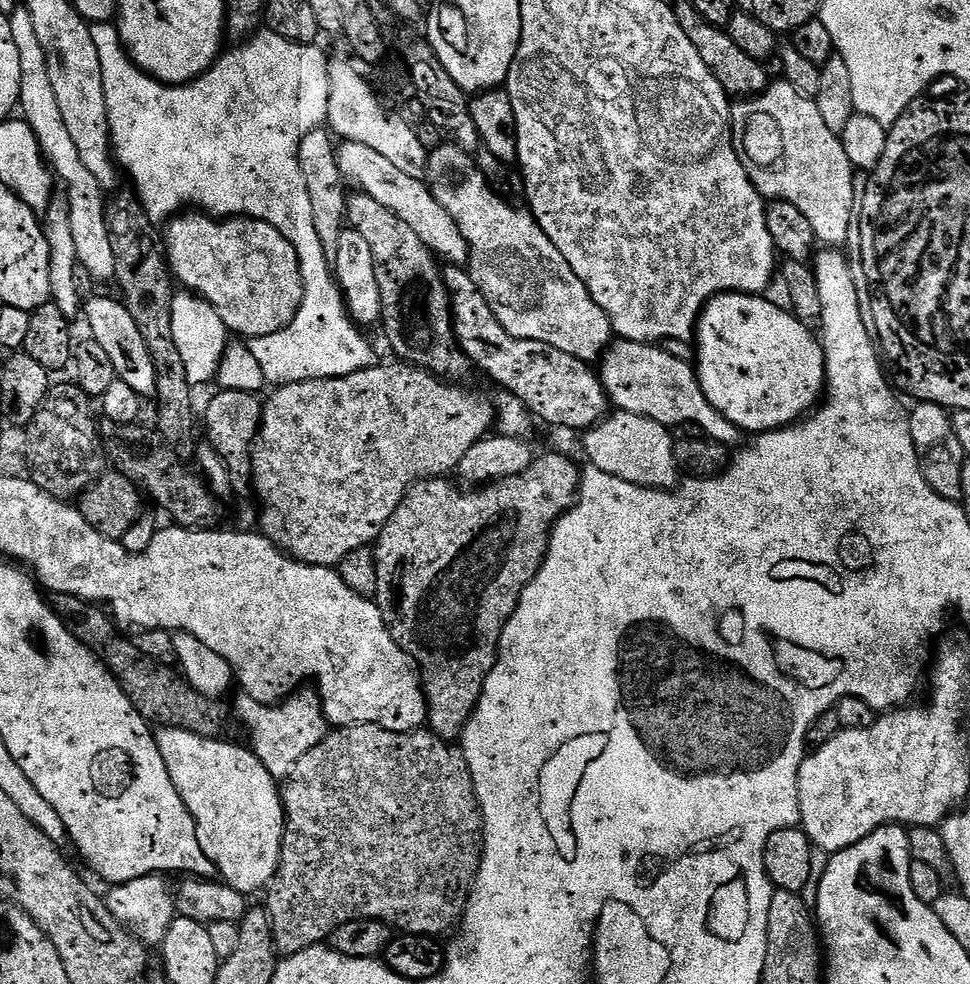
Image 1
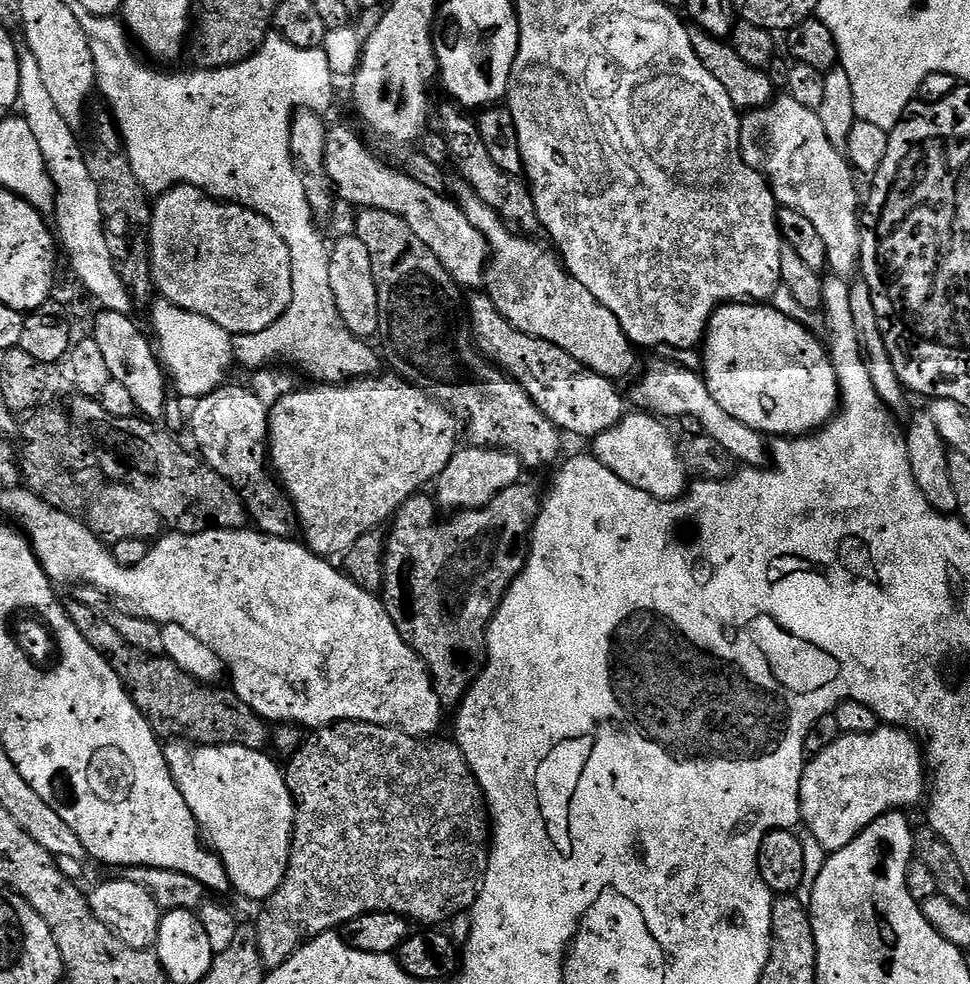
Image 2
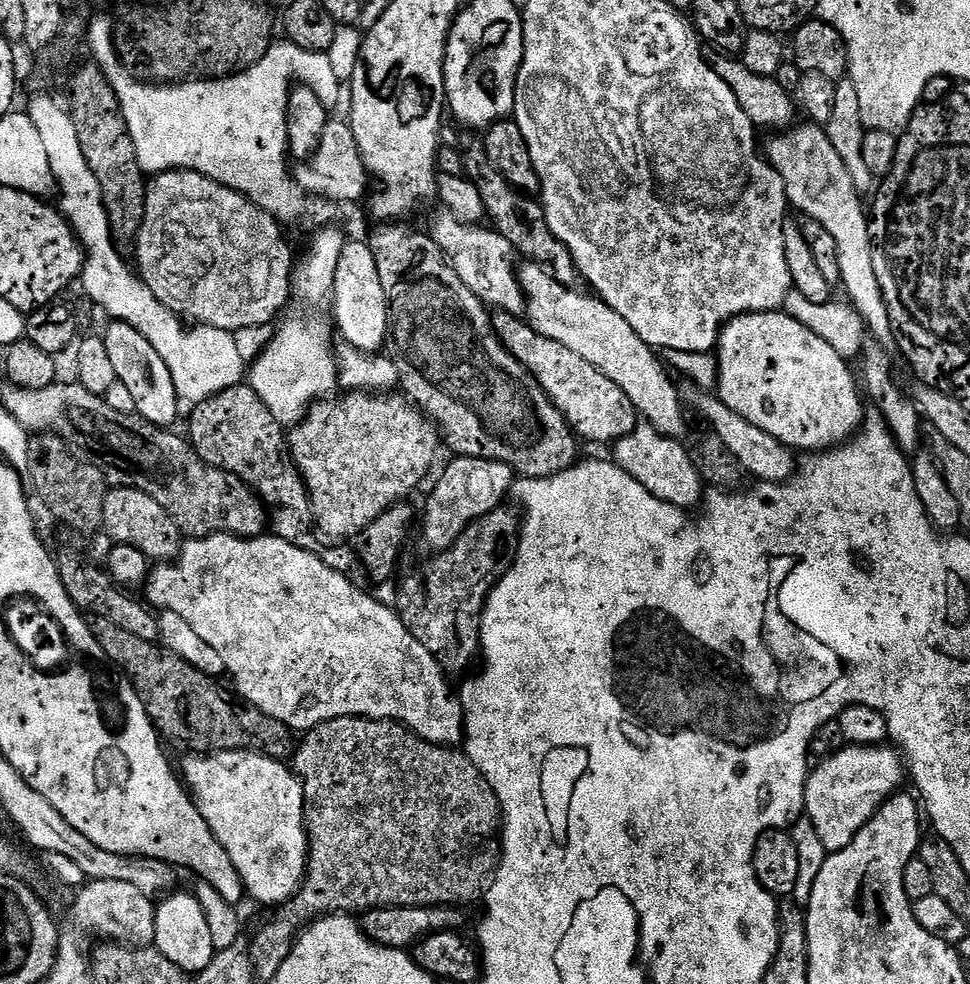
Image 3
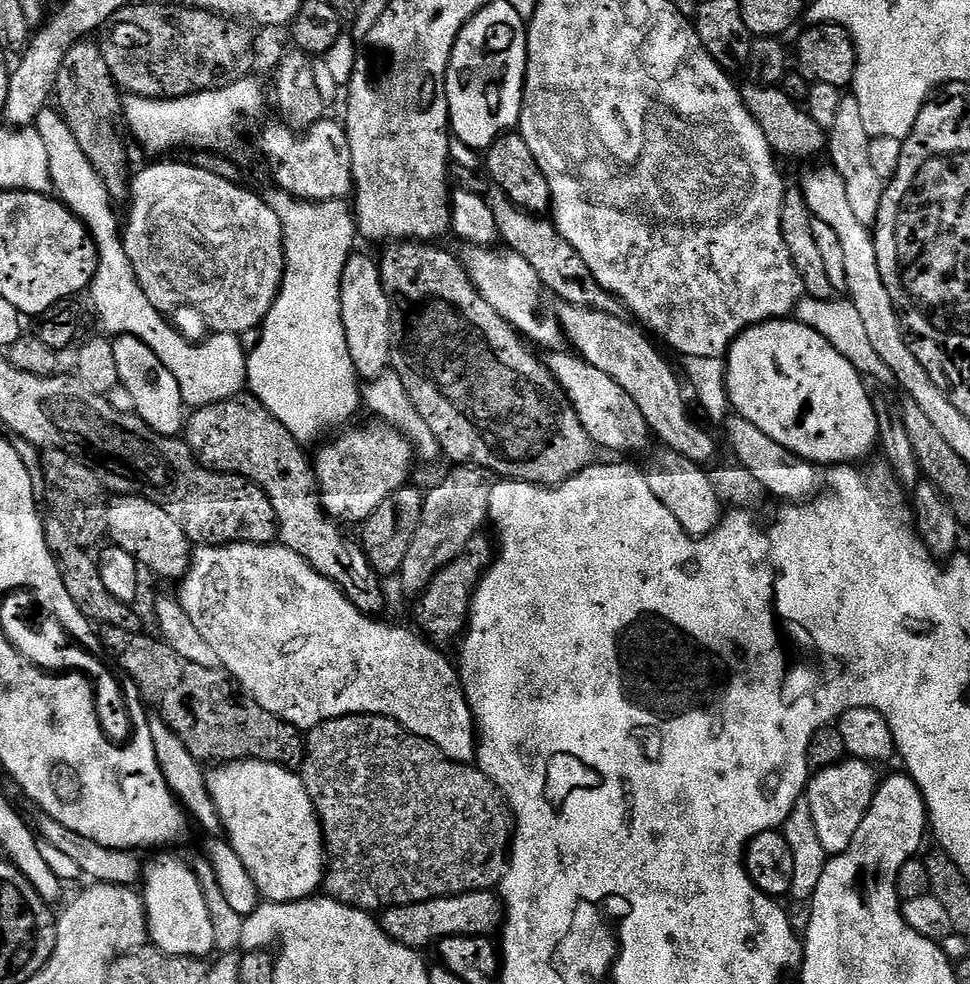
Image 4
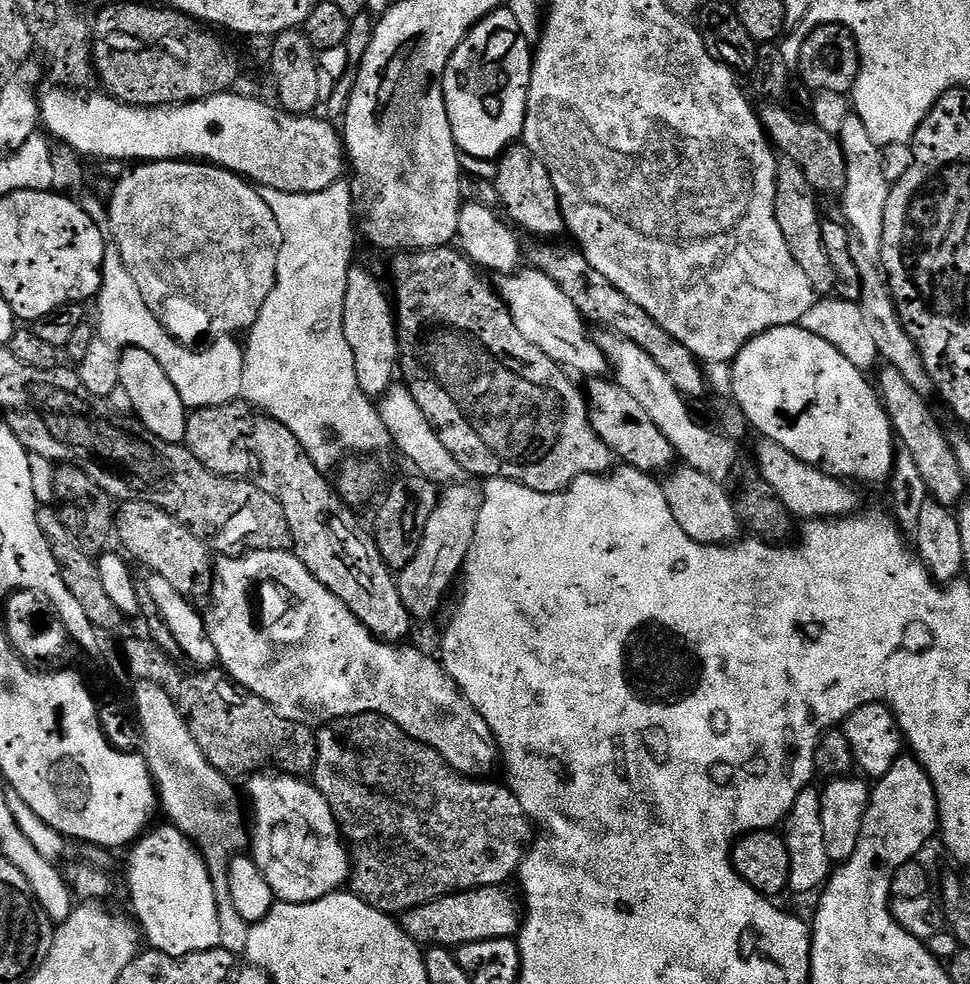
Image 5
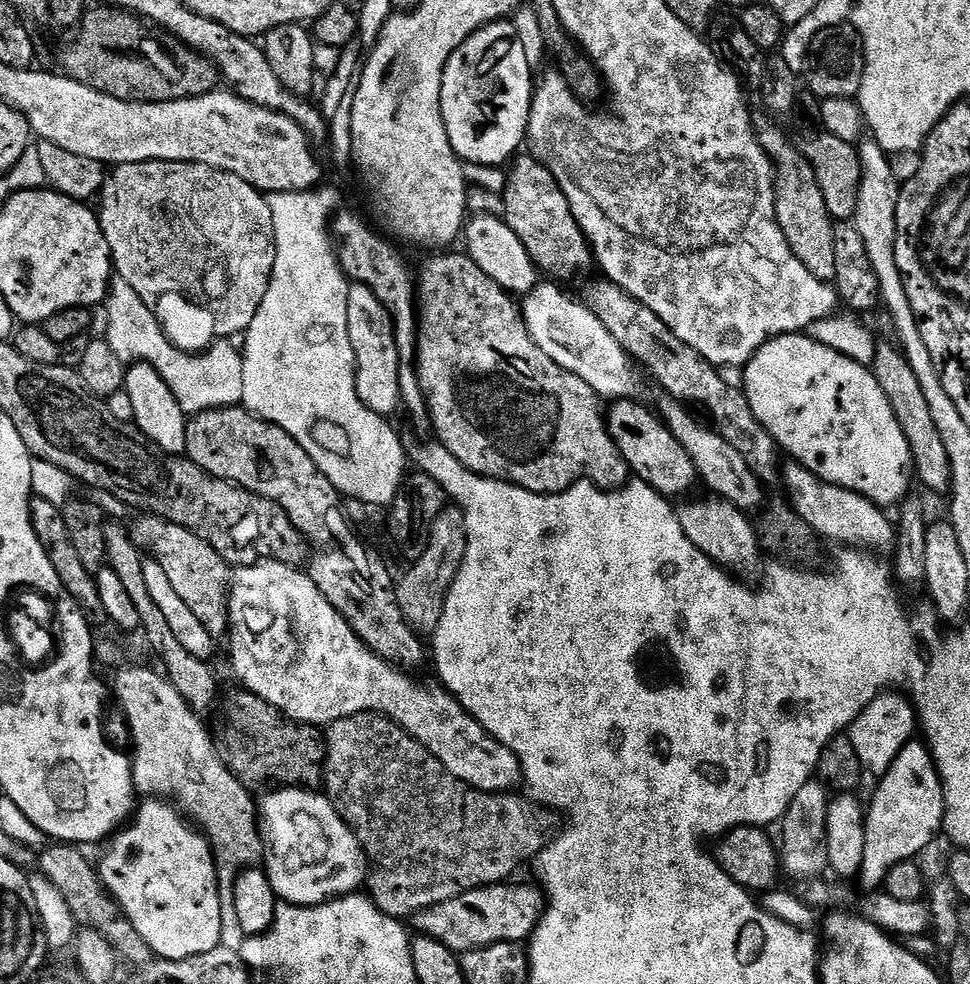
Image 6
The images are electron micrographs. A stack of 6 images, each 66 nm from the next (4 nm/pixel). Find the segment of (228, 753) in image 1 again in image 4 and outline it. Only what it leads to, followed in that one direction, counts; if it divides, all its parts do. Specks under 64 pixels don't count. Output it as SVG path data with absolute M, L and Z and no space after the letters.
M239 760L213 767L207 778L223 831L228 831L226 839L238 858L242 858L246 870L250 870L250 878L254 878L254 886L258 886L261 897L269 904L293 904L296 900L315 897L321 891L326 871L324 831L320 829L316 807L299 775L280 764Z

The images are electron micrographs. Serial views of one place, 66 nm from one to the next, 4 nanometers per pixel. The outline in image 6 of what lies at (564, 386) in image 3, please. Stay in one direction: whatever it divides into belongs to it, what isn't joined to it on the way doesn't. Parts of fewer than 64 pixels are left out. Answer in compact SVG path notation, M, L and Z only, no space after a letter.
M629 398L615 401L611 405L612 413L607 413L606 423L614 446L628 463L629 473L635 479L649 484L655 492L659 492L665 498L684 495L687 497L687 492L698 484L694 462L657 413L653 409L652 413L650 409L635 404L636 402L635 399Z

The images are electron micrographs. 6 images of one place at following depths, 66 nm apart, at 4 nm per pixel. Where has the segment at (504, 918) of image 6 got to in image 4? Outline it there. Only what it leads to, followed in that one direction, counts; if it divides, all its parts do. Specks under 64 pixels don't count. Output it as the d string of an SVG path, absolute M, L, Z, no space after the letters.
M492 890L467 892L461 896L447 896L406 906L385 908L379 913L380 929L389 940L397 940L405 949L428 948L439 945L442 938L451 936L488 936L504 923L506 909L497 893Z

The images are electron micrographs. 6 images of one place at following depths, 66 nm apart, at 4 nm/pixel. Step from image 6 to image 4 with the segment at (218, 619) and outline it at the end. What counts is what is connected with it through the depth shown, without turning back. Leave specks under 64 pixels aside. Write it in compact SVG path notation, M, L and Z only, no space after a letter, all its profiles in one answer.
M113 495L108 502L107 539L113 545L132 555L141 569L149 568L156 576L164 580L179 581L192 567L194 545L188 535L154 502L150 502L145 496L121 496Z

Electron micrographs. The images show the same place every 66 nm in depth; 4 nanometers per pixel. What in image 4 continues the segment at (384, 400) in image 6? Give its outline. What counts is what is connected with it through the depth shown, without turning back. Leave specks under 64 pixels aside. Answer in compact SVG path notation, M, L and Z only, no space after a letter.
M353 254L346 262L345 272L341 274L341 314L357 376L365 381L381 376L390 364L394 313L375 259Z

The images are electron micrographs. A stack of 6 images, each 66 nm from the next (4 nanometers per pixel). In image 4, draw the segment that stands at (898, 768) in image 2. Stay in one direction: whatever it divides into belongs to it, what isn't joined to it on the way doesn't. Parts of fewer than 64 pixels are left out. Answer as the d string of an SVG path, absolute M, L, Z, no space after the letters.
M846 758L841 764L835 764L829 768L821 768L808 781L806 799L810 804L814 823L818 828L819 841L829 857L842 854L854 842L854 834L858 834L858 826L862 826L862 818L866 818L866 810L870 810L870 802L874 798L878 787L877 769L866 760L854 760Z

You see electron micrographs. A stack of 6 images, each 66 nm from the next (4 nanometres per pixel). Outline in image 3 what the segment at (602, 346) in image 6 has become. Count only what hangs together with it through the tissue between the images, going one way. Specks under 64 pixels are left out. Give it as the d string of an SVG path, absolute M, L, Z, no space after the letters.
M447 210L440 213L432 220L430 235L434 243L440 247L448 264L474 290L474 294L485 306L492 310L509 312L511 316L520 316L525 311L524 291L520 288L520 278L517 265L512 265L514 253L510 242L502 238L491 227L463 224L454 218Z

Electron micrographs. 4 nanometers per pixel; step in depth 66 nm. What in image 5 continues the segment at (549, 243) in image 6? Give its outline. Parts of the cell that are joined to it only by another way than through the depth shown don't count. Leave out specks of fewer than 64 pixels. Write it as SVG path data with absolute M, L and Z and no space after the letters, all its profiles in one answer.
M517 142L512 147L505 148L499 159L495 161L494 167L496 167L494 183L499 207L504 208L503 215L521 233L524 231L536 236L532 238L560 238L556 236L565 235L564 215L560 209L558 190L554 190L554 182L550 178L550 170L546 170L546 166L537 161L528 147Z

